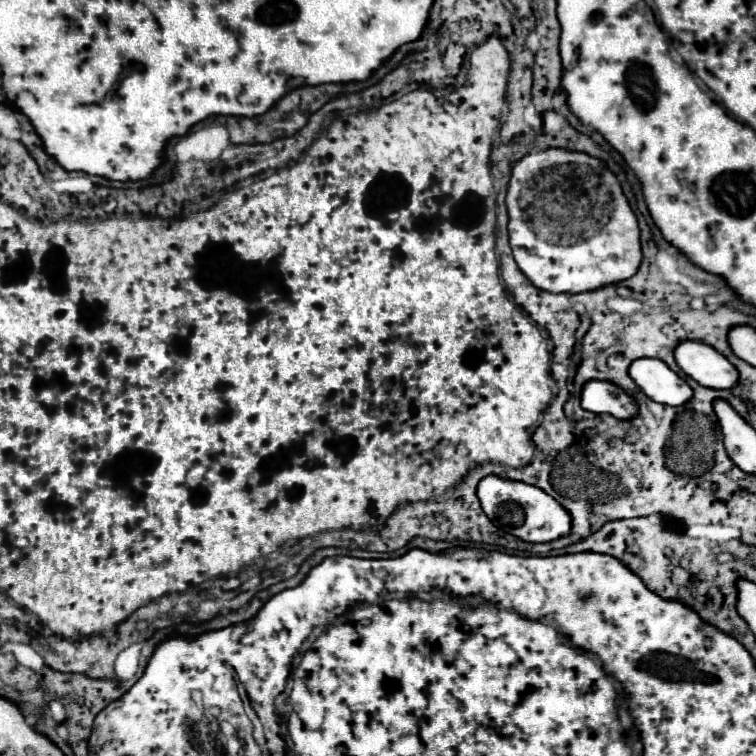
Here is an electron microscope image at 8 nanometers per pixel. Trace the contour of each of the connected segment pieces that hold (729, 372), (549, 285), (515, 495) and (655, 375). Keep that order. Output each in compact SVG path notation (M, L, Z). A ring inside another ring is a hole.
M680 342L676 348L676 362L680 370L696 380L700 386L730 390L738 384L738 370L720 352L700 342Z
M548 148L524 156L514 168L508 186L508 232L510 246L514 250L514 260L526 278L540 290L552 294L580 294L598 290L610 284L628 280L638 272L642 250L640 250L640 228L628 202L618 198L614 206L614 196L602 186L602 160L592 158L582 152L568 152L560 148ZM614 220L616 228L606 228Z
M486 476L478 484L478 498L480 498L482 510L492 520L494 526L524 542L532 542L532 544L552 542L570 534L570 528L572 528L570 512L564 506L560 506L550 494L546 494L536 486L504 480L498 476Z
M640 358L630 366L630 378L638 384L638 388L654 402L666 406L682 406L692 400L692 388L672 372L662 360Z

